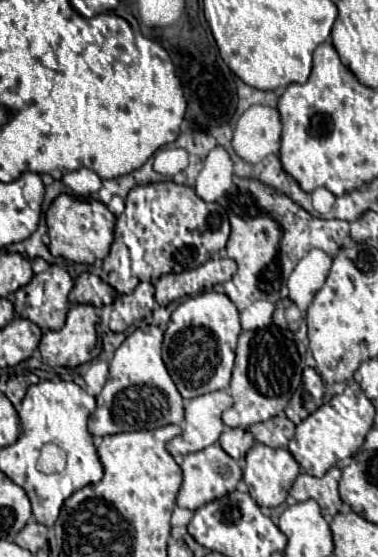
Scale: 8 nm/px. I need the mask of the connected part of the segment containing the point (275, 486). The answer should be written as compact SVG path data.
M255 443L251 451L247 453L247 467L243 471L243 481L249 487L249 495L255 499L259 507L277 507L287 499L287 493L293 485L293 481L299 475L299 463L293 459L289 449L273 449L263 443Z

